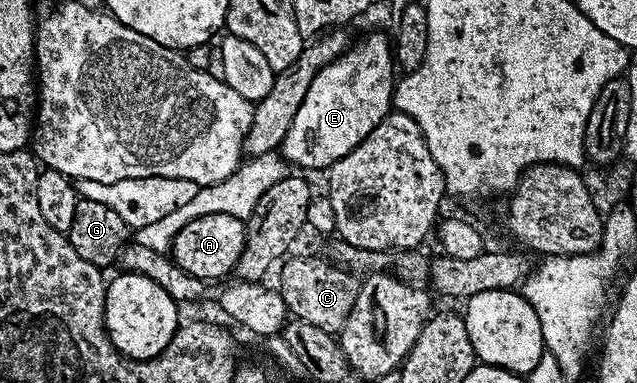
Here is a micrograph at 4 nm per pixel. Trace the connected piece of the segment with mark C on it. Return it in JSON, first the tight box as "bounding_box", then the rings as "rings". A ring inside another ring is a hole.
{"bounding_box":[278,258,361,334],"rings":[[[291,258],[283,263],[284,267],[279,267],[281,270],[278,283],[289,315],[336,334],[346,324],[346,316],[350,316],[354,300],[358,300],[361,279],[353,271],[339,264],[329,264],[327,261],[324,263],[320,258]]]}

